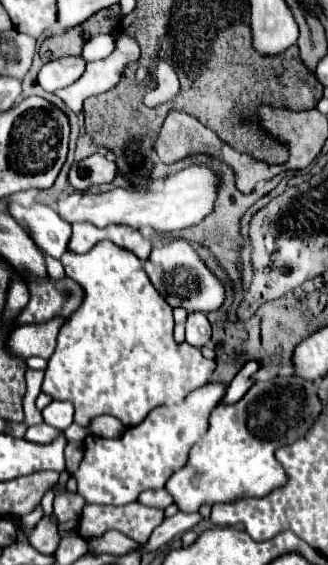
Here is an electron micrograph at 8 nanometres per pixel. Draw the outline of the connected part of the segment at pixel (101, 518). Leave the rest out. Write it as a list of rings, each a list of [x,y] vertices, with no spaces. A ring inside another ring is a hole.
[[[138,501],[124,507],[106,507],[106,505],[84,505],[82,517],[76,533],[82,539],[94,539],[104,535],[110,529],[116,529],[130,539],[144,545],[150,537],[150,531],[162,523],[162,509],[146,507]]]

